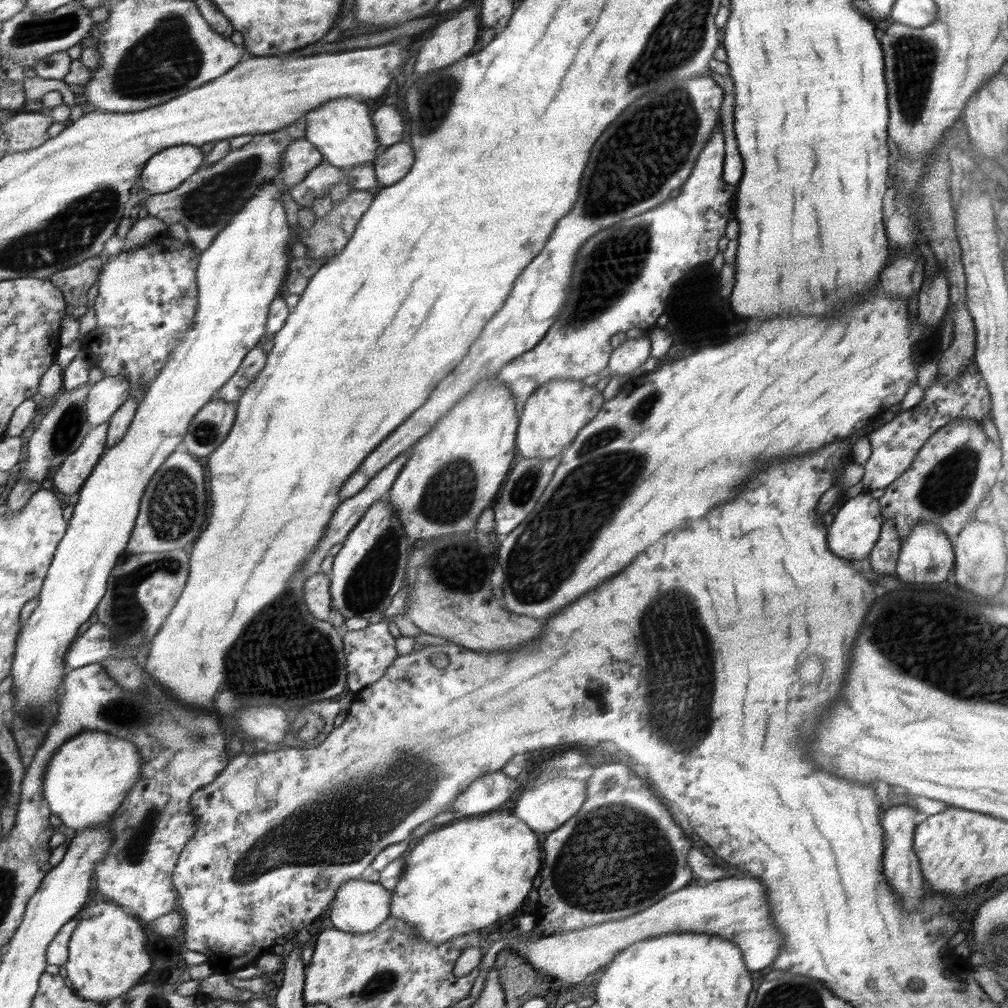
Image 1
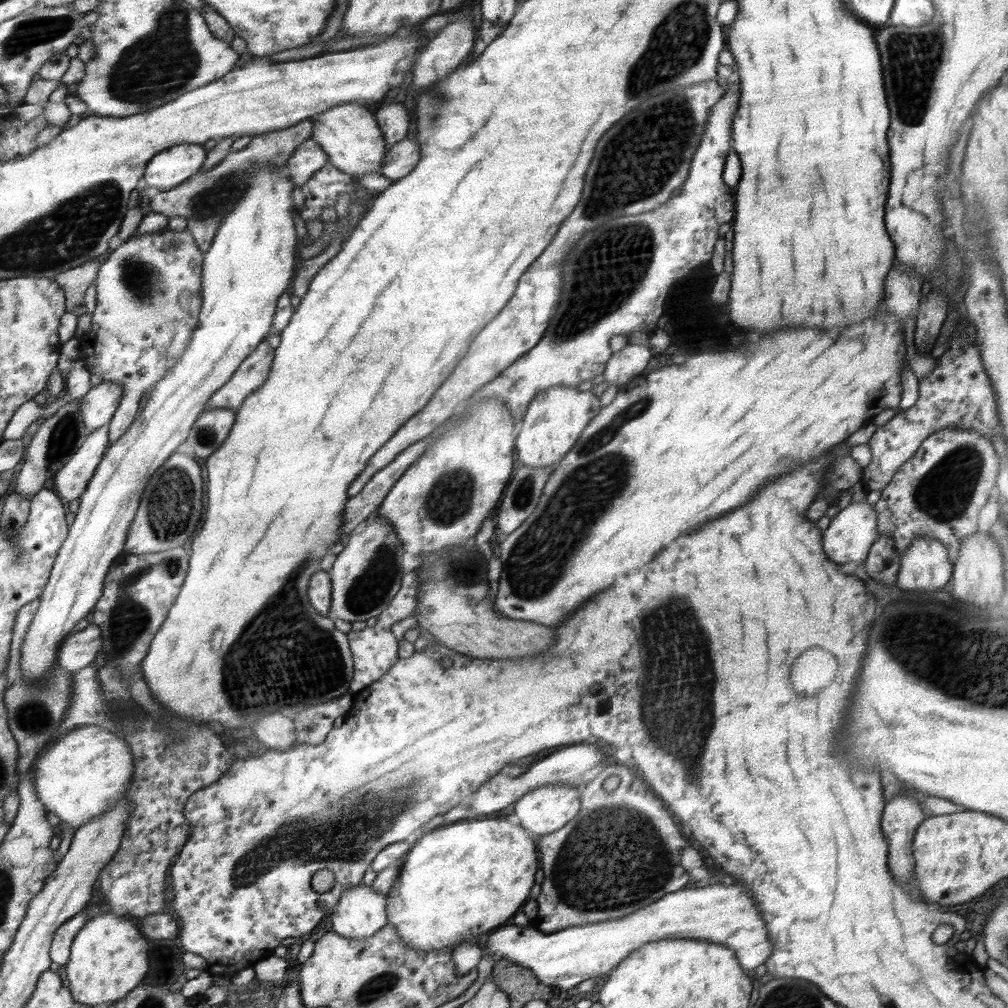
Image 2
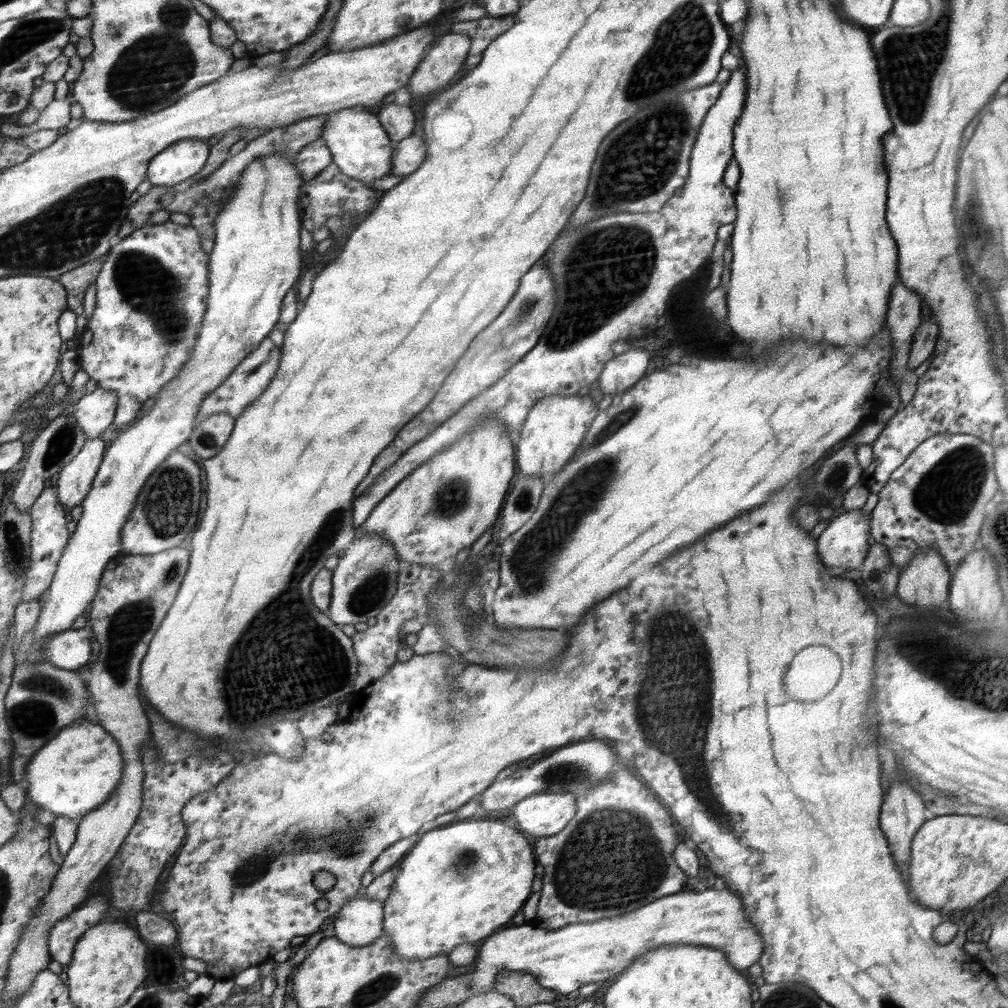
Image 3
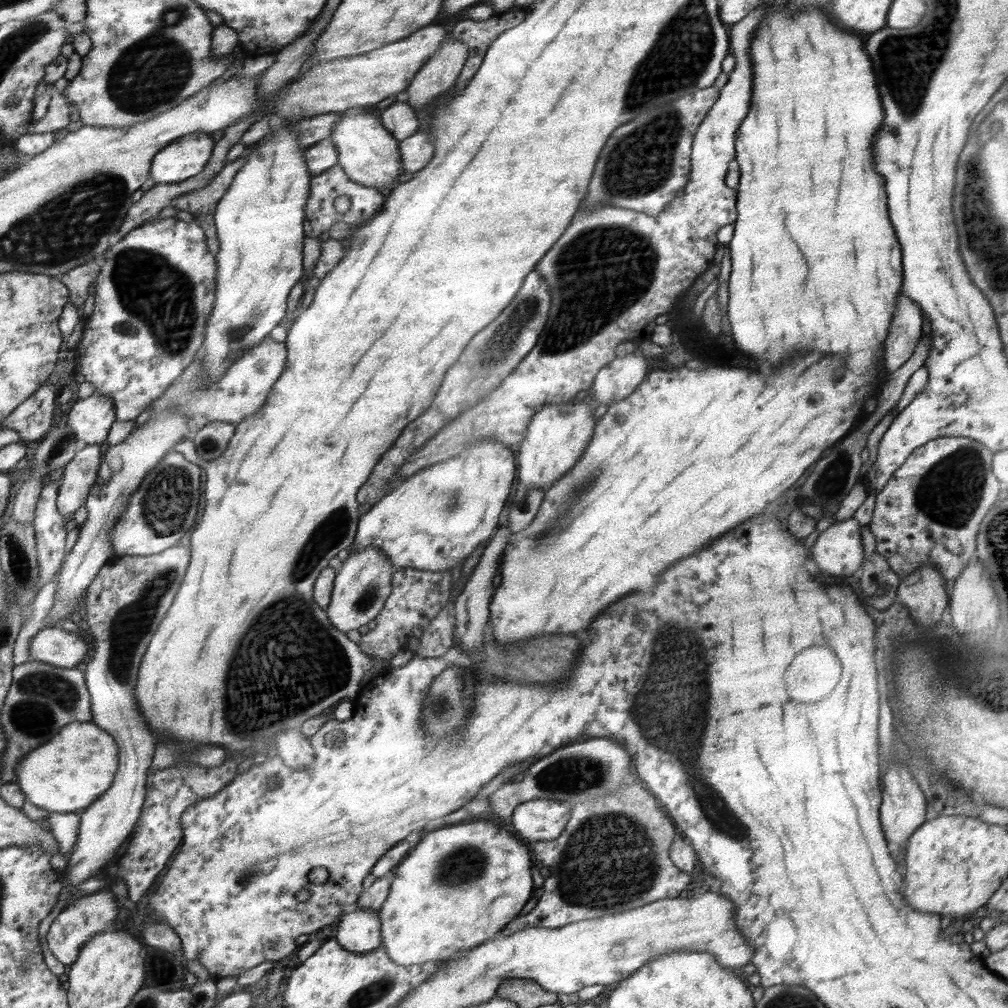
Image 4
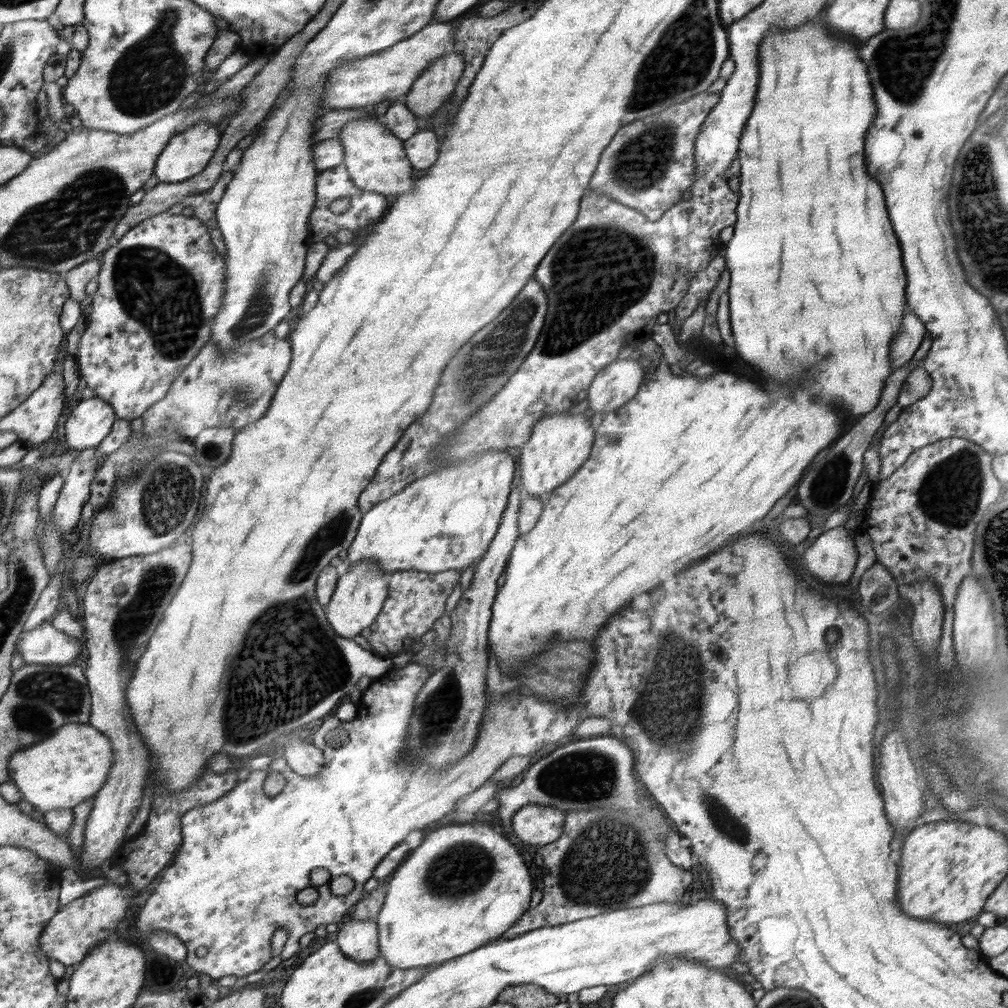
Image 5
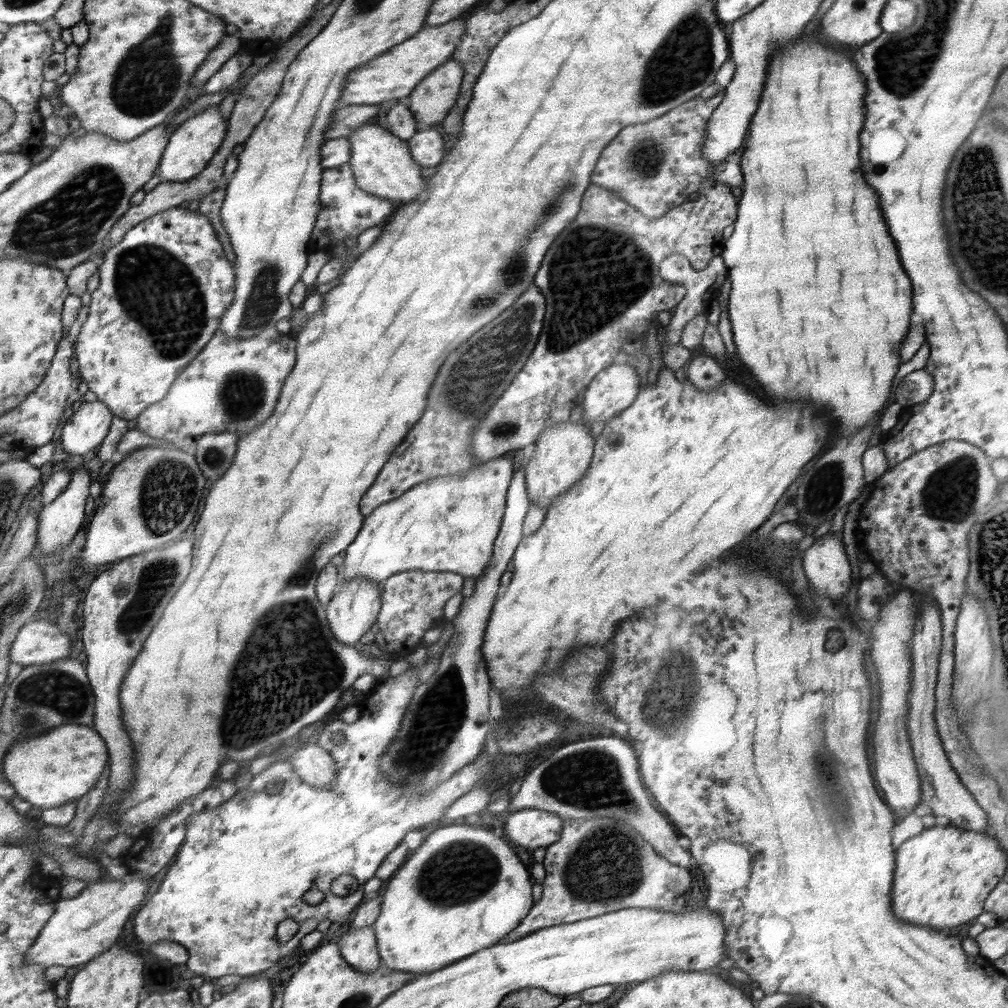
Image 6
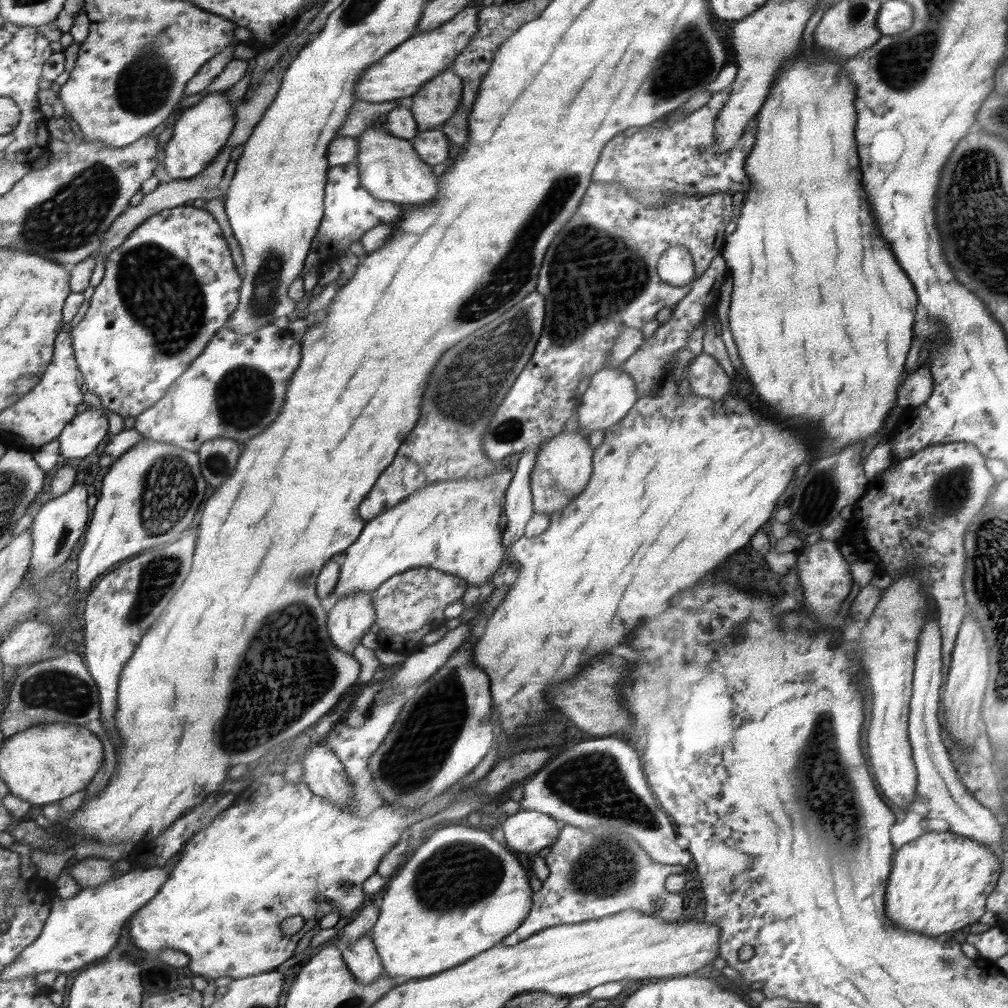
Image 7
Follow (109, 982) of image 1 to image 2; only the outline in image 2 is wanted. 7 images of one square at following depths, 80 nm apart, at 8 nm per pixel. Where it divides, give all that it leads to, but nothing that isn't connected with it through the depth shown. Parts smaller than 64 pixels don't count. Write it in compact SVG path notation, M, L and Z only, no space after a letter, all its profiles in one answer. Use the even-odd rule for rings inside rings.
M100 912L78 932L70 948L70 957L62 972L76 1003L108 1007L134 990L148 972L146 940L138 928L112 912Z

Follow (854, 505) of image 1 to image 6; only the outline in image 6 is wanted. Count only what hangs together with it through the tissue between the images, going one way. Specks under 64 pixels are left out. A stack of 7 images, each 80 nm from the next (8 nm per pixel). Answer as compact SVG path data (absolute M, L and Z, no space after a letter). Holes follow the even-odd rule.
M826 533L815 539L813 544L803 551L802 566L809 580L810 590L820 597L827 597L828 600L838 600L848 592L850 584L853 584L852 566L846 558L842 540L834 533Z

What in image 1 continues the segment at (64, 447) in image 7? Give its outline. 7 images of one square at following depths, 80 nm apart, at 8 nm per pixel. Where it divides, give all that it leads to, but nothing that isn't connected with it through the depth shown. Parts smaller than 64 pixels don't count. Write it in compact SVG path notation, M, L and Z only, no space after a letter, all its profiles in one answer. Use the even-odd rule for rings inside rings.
M108 376L89 388L87 396L87 421L91 426L109 422L116 410L132 394L131 383L125 376Z

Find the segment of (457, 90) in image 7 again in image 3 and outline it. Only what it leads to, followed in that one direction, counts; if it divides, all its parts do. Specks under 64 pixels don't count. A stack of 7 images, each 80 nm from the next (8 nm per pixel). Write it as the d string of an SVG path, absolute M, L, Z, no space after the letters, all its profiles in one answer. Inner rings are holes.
M447 33L436 42L436 49L424 58L417 73L409 82L412 96L432 94L446 86L454 75L466 64L470 56L471 39L467 34Z

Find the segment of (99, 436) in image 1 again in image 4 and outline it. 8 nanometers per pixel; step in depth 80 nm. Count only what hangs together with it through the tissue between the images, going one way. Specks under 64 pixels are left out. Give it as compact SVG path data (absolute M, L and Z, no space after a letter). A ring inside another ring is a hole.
M104 443L82 445L74 460L57 475L57 509L69 526L73 524L74 512L84 506L90 488L94 488L102 465L102 452L108 449Z

